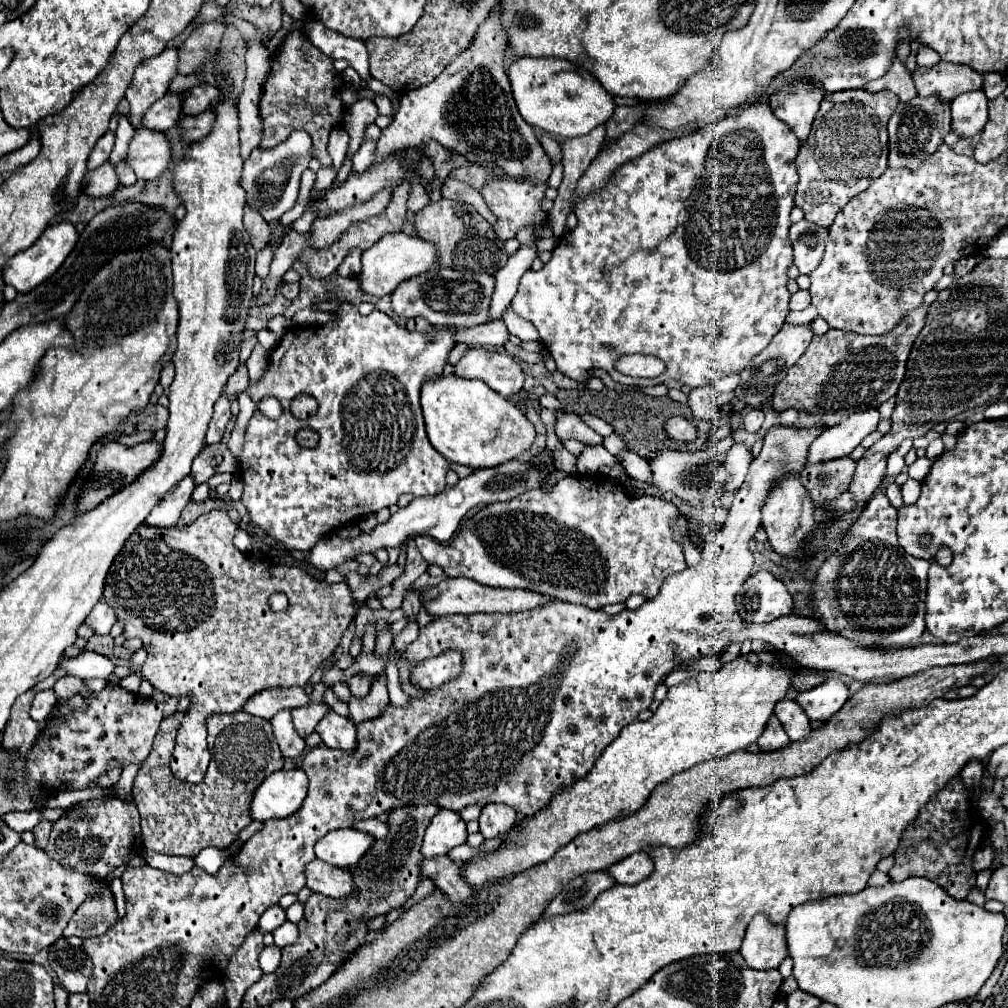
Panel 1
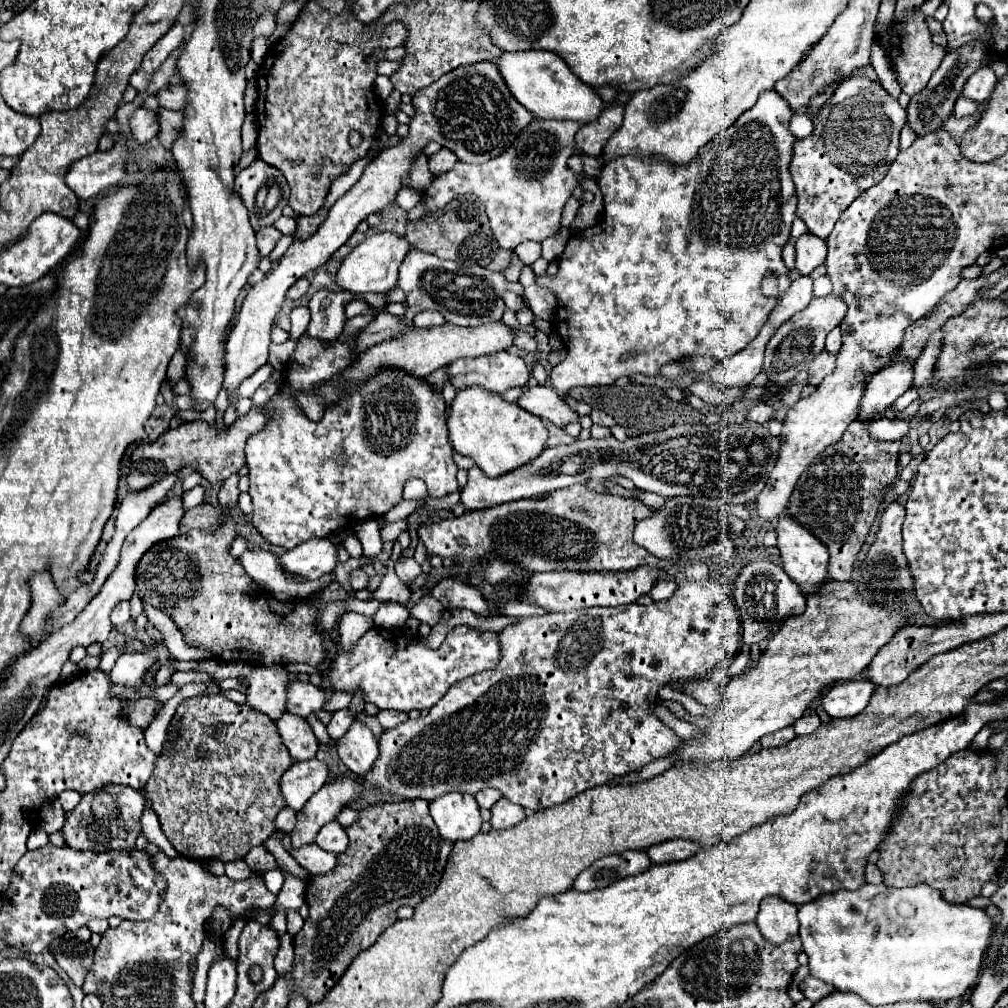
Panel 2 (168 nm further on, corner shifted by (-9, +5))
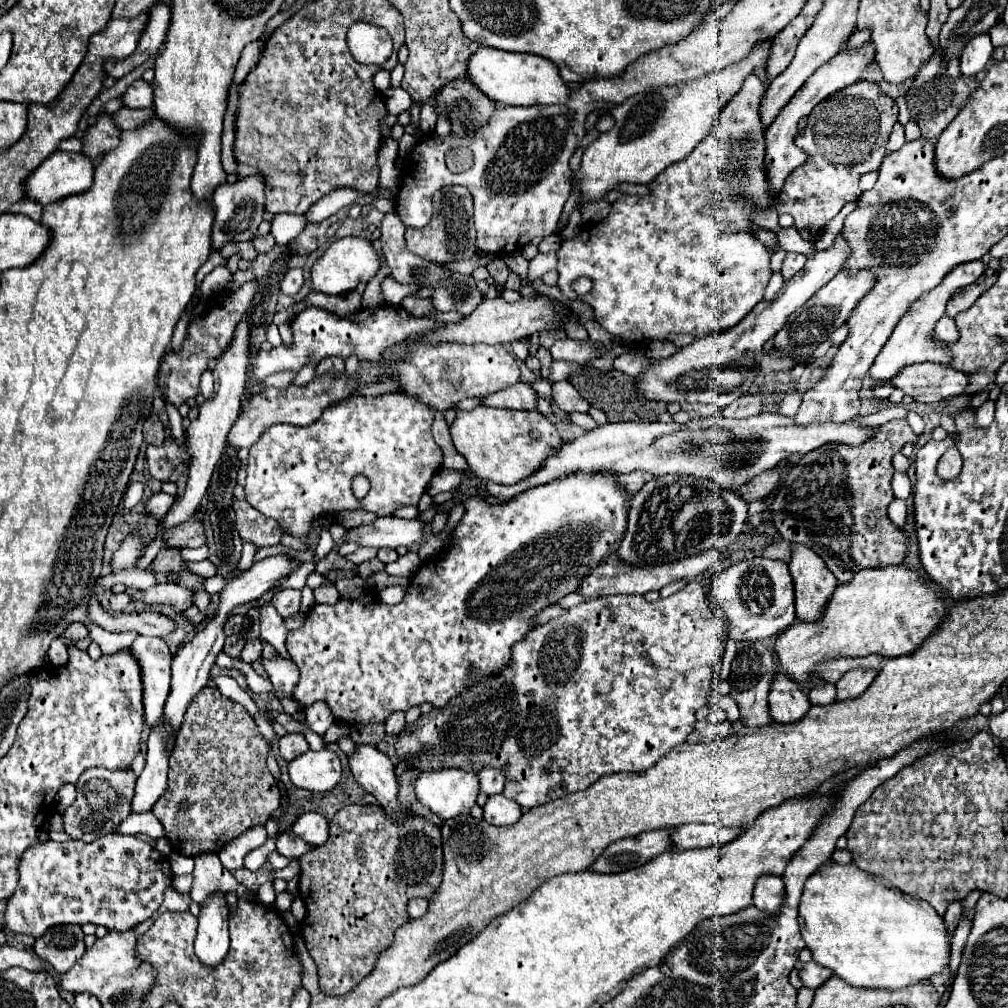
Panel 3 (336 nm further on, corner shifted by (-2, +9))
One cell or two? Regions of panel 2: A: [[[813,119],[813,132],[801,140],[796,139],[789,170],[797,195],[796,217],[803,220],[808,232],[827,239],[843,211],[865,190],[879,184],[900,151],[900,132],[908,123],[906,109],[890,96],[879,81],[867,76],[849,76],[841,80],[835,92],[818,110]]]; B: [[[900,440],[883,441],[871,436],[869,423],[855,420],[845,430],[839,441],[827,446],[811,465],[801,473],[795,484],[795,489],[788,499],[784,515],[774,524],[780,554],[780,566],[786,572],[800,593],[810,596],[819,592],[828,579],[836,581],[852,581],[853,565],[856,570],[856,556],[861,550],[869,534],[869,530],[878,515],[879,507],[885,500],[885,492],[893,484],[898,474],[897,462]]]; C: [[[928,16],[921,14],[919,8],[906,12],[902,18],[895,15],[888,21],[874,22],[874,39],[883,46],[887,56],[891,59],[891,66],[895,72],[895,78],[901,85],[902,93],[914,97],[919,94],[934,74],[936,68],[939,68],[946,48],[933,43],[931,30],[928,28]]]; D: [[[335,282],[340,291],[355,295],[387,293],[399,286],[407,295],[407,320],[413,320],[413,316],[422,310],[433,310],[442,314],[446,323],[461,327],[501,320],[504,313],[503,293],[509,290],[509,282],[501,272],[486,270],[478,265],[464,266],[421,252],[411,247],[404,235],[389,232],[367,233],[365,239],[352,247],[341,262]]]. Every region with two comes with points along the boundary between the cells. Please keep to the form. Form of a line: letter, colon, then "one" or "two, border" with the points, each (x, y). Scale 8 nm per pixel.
A: one
B: two, border (784, 515), (789, 516), (812, 533), (825, 546), (829, 557), (827, 572), (830, 578)
C: one
D: two, border (411, 248), (406, 252), (398, 266), (398, 285)

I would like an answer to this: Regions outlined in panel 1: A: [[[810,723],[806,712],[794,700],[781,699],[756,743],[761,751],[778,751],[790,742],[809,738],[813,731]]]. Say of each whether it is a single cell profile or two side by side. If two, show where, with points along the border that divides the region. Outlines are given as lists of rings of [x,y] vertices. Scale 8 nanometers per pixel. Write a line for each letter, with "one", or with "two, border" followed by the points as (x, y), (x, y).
A: two, border (774, 713), (782, 727), (791, 741)

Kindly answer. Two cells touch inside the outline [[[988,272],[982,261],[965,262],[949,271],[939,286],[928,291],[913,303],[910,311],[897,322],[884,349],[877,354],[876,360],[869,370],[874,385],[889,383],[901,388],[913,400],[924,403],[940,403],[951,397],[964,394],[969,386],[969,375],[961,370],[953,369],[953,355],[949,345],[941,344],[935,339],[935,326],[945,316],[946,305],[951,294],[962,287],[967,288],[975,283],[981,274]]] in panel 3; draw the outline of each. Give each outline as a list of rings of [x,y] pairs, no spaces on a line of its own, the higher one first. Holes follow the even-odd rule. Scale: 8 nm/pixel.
[[[982,261],[965,262],[956,266],[952,271],[949,271],[939,286],[928,291],[928,294],[922,295],[922,298],[917,299],[913,303],[910,311],[903,316],[900,322],[897,322],[890,338],[884,344],[884,349],[877,354],[876,360],[872,363],[869,370],[870,378],[874,385],[886,384],[892,381],[892,377],[900,374],[900,371],[908,368],[908,366],[924,363],[935,362],[941,365],[951,365],[953,360],[952,352],[949,345],[941,344],[935,339],[935,326],[945,316],[946,305],[951,299],[951,294],[962,287],[967,288],[975,283],[981,274],[988,272]]]
[[[924,362],[900,371],[896,377],[892,377],[889,384],[896,388],[901,388],[913,400],[924,403],[940,403],[951,397],[964,394],[969,386],[969,375],[961,370],[953,369],[952,365],[941,365],[935,362]]]

